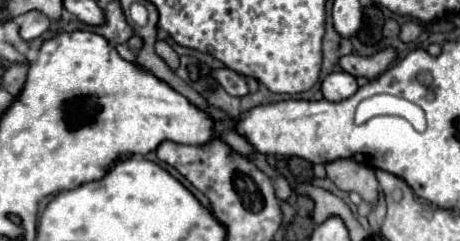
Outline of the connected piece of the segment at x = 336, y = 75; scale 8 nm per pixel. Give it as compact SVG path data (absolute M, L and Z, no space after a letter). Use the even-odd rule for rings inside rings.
M333 71L323 79L321 91L327 101L343 101L357 91L357 81L349 73Z

